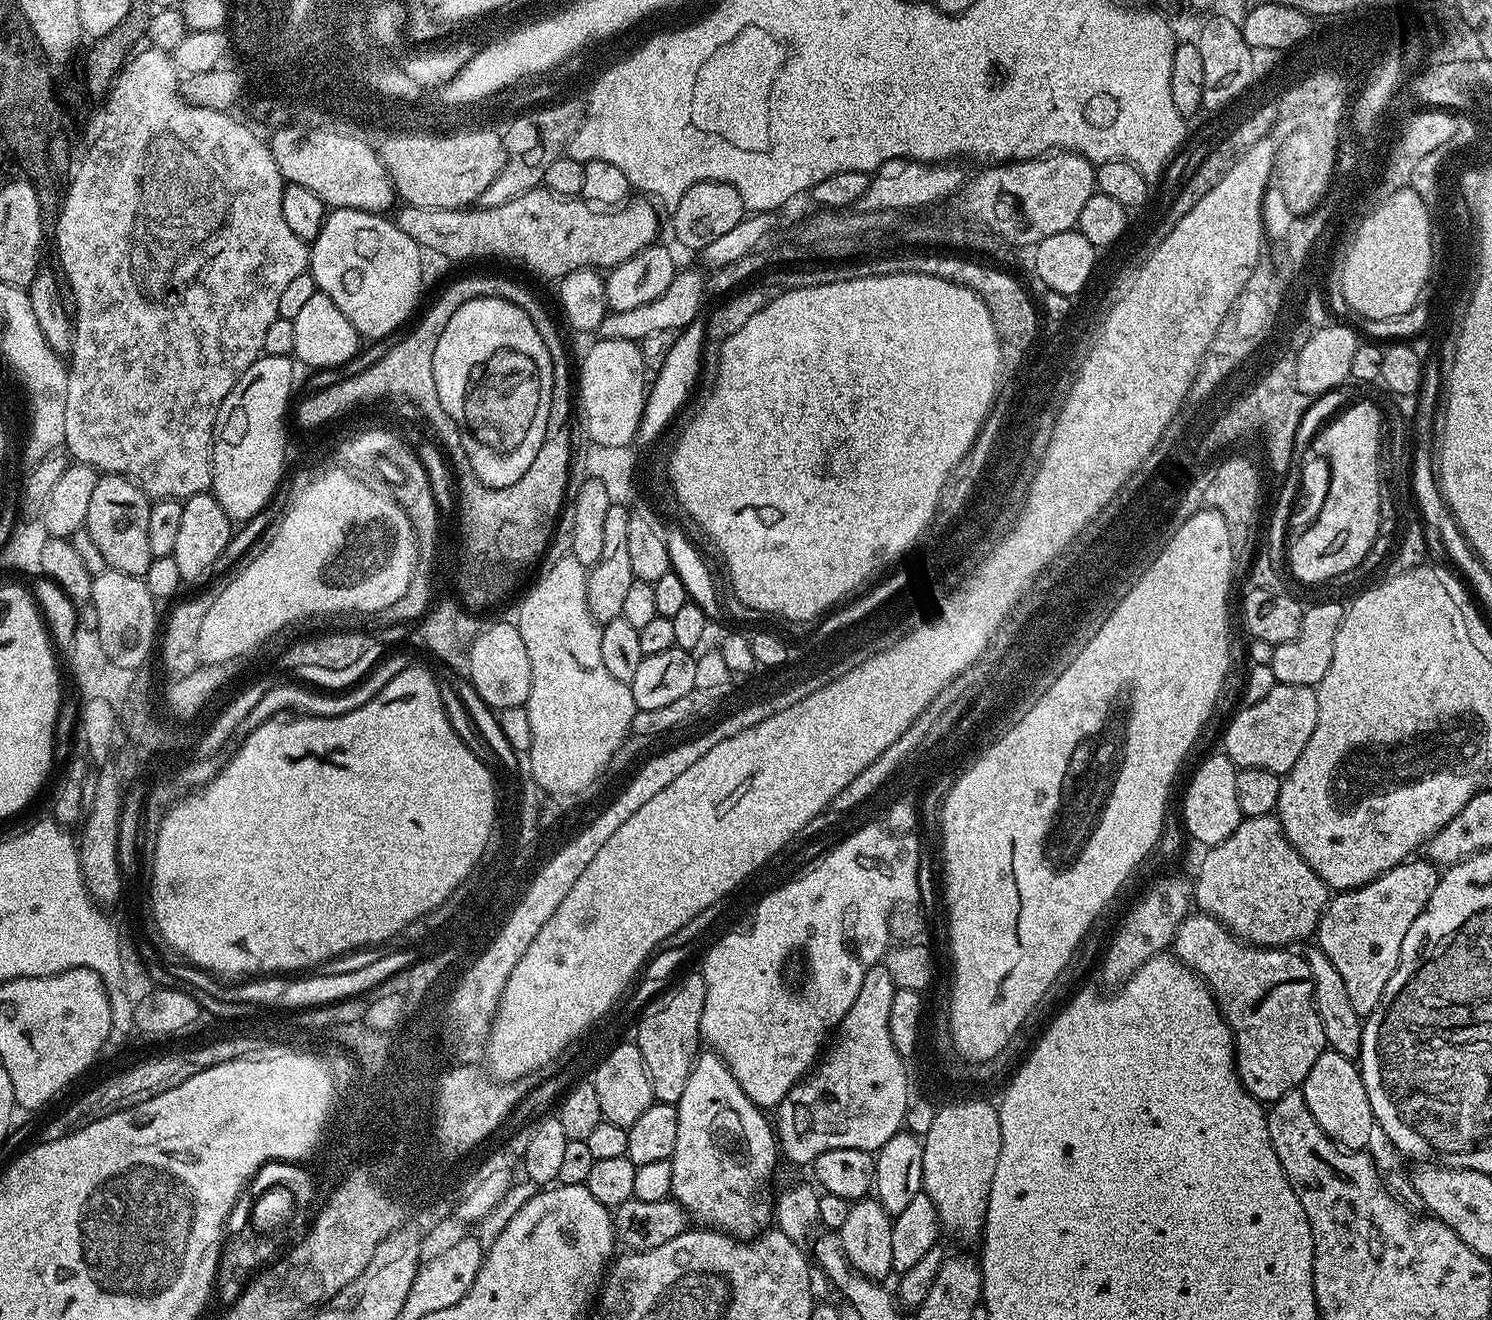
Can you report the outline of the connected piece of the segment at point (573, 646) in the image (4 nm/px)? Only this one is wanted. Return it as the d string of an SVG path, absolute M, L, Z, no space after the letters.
M571 554L562 558L557 564L552 564L549 569L549 572L525 594L524 601L520 604L520 620L518 619L522 642L526 642L526 654L530 654L530 674L532 675L530 698L526 707L530 718L530 730L534 733L534 742L526 753L526 760L536 764L536 776L540 779L540 784L545 784L547 788L581 788L583 784L588 784L588 780L592 780L592 776L596 776L596 772L600 772L600 764L604 764L604 760L614 760L620 743L627 738L628 731L632 728L632 719L634 721L637 719L638 709L632 697L631 687L625 681L614 678L614 674L610 674L610 670L606 670L606 666L602 662L601 625L593 618L588 609L586 569Z

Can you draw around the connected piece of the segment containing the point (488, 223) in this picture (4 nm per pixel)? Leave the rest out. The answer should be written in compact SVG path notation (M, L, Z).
M541 186L531 188L526 194L515 196L510 202L493 208L469 206L461 210L404 206L394 216L394 222L402 234L410 234L410 238L414 238L414 242L425 253L437 252L448 260L480 260L483 256L501 256L504 260L517 260L525 264L534 275L545 276L556 282L579 268L611 270L657 243L656 235L660 232L660 220L656 217L657 205L648 198L636 199L640 200L629 199L615 210L593 210L583 199L557 196Z

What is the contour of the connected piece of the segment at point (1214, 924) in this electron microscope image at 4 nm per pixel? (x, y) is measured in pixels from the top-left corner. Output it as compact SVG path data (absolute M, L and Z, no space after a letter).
M1190 914L1181 922L1176 931L1174 955L1212 989L1221 1014L1232 1028L1236 1072L1244 1089L1261 1102L1271 1102L1282 1098L1282 1094L1297 1091L1306 1074L1310 1074L1310 1066L1314 1066L1326 1050L1322 1022L1312 997L1310 966L1303 955L1288 948L1262 948L1249 944L1239 936L1233 936L1219 920L1207 914Z

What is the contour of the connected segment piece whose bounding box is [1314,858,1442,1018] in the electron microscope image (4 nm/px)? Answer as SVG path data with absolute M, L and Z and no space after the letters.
M1409 858L1403 864L1386 870L1378 878L1374 878L1368 884L1360 888L1349 888L1335 893L1328 901L1328 907L1324 909L1324 915L1320 918L1320 927L1316 929L1314 936L1318 941L1318 947L1334 962L1338 974L1342 974L1342 982L1346 982L1346 991L1350 993L1350 1002L1354 1010L1361 1018L1367 1016L1380 1004L1382 994L1386 990L1386 982L1394 978L1394 970L1400 964L1402 954L1402 942L1406 938L1406 930L1414 926L1414 918L1422 914L1426 902L1430 902L1430 894L1434 894L1434 886L1438 886L1442 875L1441 869L1427 858Z

